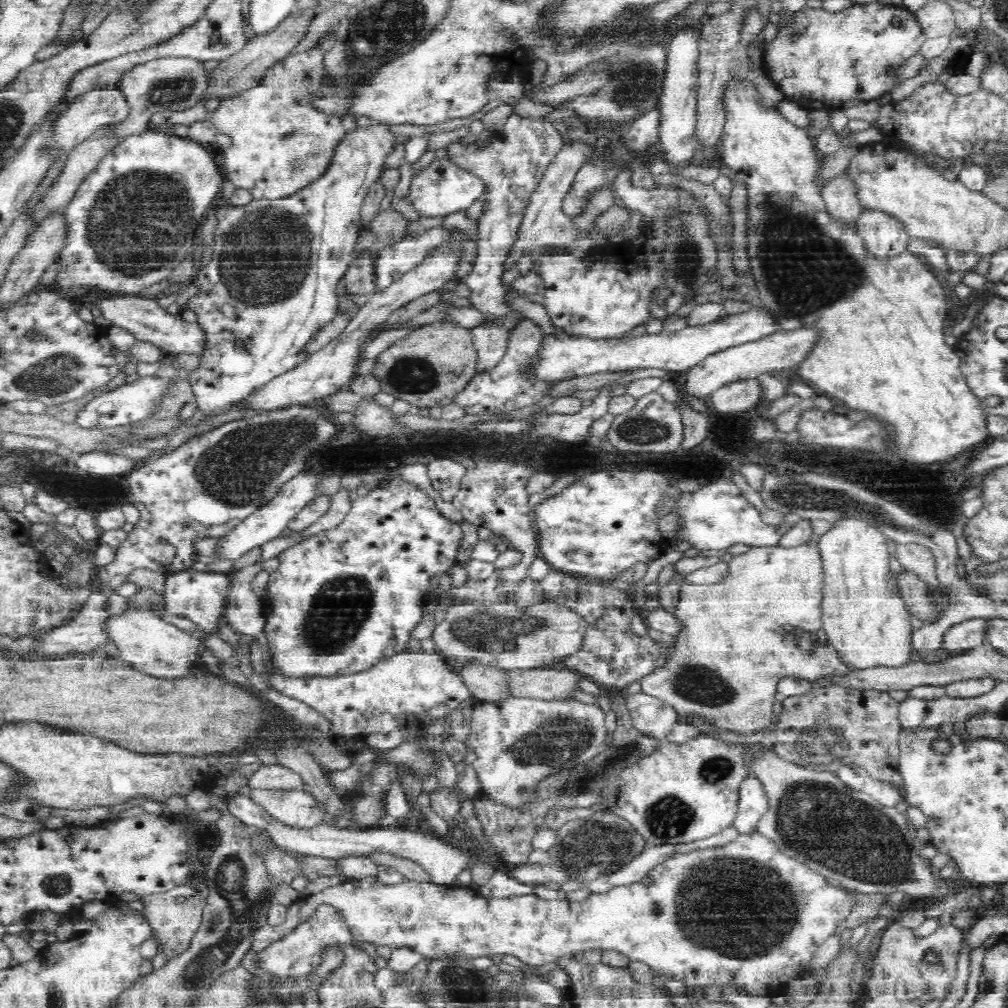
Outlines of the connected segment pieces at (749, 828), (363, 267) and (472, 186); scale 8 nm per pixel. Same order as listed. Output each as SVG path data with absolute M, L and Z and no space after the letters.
M753 776L740 786L740 800L738 804L737 817L733 825L739 834L748 835L757 830L759 821L769 810L769 800L765 790Z
M364 252L358 255L354 264L348 268L344 278L344 288L346 294L356 298L356 296L372 296L375 290L374 275L372 272L372 252Z
M445 158L434 160L424 172L413 176L408 201L418 218L444 218L456 212L468 210L474 202L478 202L485 194L485 184L477 176L462 172L457 166Z

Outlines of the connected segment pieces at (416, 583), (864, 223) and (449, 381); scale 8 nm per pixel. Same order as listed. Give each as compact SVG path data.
M398 475L394 480L378 487L368 496L358 497L352 504L351 511L346 520L337 528L328 530L322 535L306 540L304 543L294 545L277 558L279 566L275 574L270 574L267 584L268 601L265 606L267 623L264 632L268 640L269 654L274 655L276 665L287 675L300 676L332 676L361 674L378 664L382 659L408 650L408 642L412 640L412 632L422 624L425 615L425 601L429 598L430 584L436 576L446 574L452 566L458 564L456 556L460 550L460 544L464 540L463 528L460 524L444 517L436 509L432 499L428 498L412 483L404 482Z
M864 208L856 221L858 233L872 256L878 259L898 258L907 251L911 236L906 225L893 214Z
M436 322L411 329L405 337L383 350L372 366L371 375L380 385L380 392L418 409L431 409L455 402L455 397L478 371L478 355L471 329L452 322Z

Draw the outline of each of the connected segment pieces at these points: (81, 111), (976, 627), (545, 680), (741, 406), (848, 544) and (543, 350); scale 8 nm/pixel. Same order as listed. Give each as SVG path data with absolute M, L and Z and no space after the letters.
M98 89L76 98L71 109L56 124L56 149L64 155L72 150L73 146L80 144L92 131L103 124L120 123L128 118L130 105L126 95L118 89Z
M966 619L951 626L945 633L941 653L950 658L985 644L985 619Z
M564 668L507 670L506 692L512 698L555 699L578 690L578 674Z
M757 379L736 382L712 394L710 404L717 415L734 414L757 408L763 400Z
M838 520L818 543L824 567L820 635L849 670L899 669L912 659L910 615L889 569L892 546L859 520Z
M757 305L750 311L726 316L726 320L704 326L688 326L676 334L650 334L646 332L619 341L592 340L588 337L569 335L561 331L542 331L538 350L531 361L517 370L522 381L532 385L537 383L554 384L563 380L580 378L600 373L630 373L638 368L662 368L667 371L682 371L692 368L707 356L738 345L756 342L774 334L777 326L767 312Z

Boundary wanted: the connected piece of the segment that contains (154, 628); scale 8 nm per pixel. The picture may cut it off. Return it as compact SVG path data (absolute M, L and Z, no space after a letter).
M130 611L122 614L107 614L101 620L101 630L109 643L116 646L122 664L132 670L156 678L176 678L193 670L196 654L200 648L197 640L190 638L182 629L166 623L152 611Z

